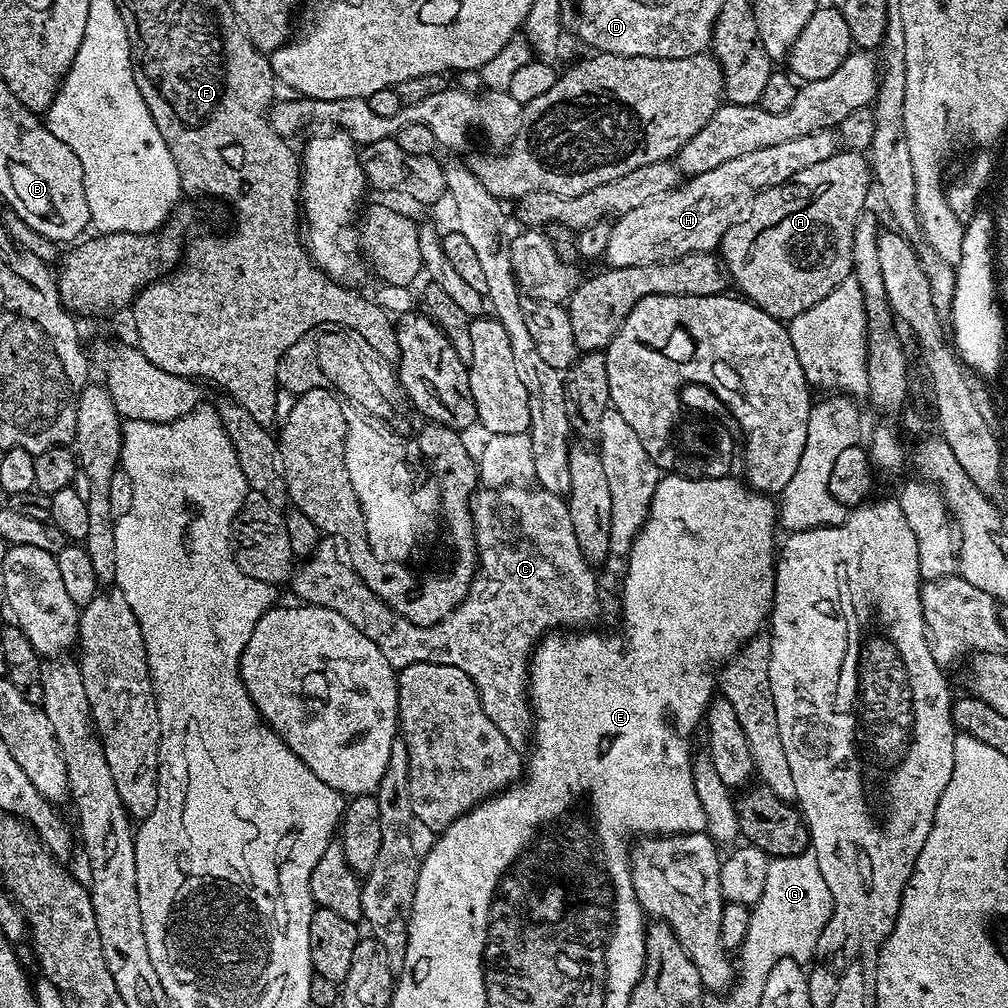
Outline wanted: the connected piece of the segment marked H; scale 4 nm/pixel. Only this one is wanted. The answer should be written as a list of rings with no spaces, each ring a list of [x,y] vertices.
[[[831,131],[815,132],[802,138],[790,138],[790,142],[781,142],[778,146],[766,146],[766,150],[754,150],[754,154],[742,154],[742,158],[722,162],[722,166],[714,166],[714,170],[706,170],[706,174],[685,179],[671,192],[650,198],[642,203],[642,206],[615,217],[603,259],[608,260],[607,263],[613,268],[625,268],[663,264],[666,260],[677,260],[680,256],[688,256],[692,252],[712,252],[719,249],[720,239],[724,237],[728,227],[744,215],[758,193],[776,184],[785,184],[794,178],[794,174],[806,170],[806,166],[826,162],[826,158],[833,156],[837,150],[838,140]]]

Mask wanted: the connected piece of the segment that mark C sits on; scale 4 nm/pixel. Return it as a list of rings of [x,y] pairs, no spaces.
[[[539,486],[484,488],[475,493],[474,504],[477,509],[480,507],[480,514],[478,510],[479,568],[476,575],[472,577],[472,591],[451,614],[442,618],[442,622],[438,622],[434,626],[426,626],[425,628],[414,626],[414,622],[406,622],[406,618],[402,618],[394,610],[390,610],[390,606],[386,606],[378,598],[362,594],[358,590],[356,579],[351,576],[351,569],[347,569],[342,563],[338,563],[336,556],[326,550],[316,550],[316,553],[301,568],[299,565],[293,571],[290,577],[290,589],[292,588],[293,594],[300,599],[297,601],[313,608],[329,608],[338,614],[342,614],[350,622],[354,622],[354,626],[358,626],[358,630],[362,630],[362,634],[366,634],[366,638],[370,638],[370,642],[374,642],[374,646],[378,646],[378,650],[382,650],[382,654],[386,654],[386,662],[390,662],[392,668],[399,670],[406,666],[414,666],[418,662],[434,662],[442,666],[458,666],[458,670],[466,670],[466,674],[474,682],[476,689],[480,691],[480,705],[486,710],[486,718],[490,718],[490,722],[494,722],[494,726],[498,726],[498,730],[502,730],[502,738],[506,738],[517,750],[520,750],[523,749],[524,743],[526,743],[525,745],[529,743],[530,729],[534,724],[534,713],[530,707],[530,697],[528,695],[528,669],[532,653],[536,651],[536,645],[553,630],[563,629],[560,628],[563,624],[590,623],[600,612],[600,592],[596,589],[596,576],[592,573],[592,568],[588,565],[583,550],[580,549],[581,537],[574,534],[574,526],[570,522],[568,501],[564,496],[555,496],[553,492],[547,492],[546,489]]]

